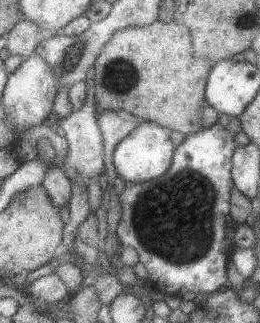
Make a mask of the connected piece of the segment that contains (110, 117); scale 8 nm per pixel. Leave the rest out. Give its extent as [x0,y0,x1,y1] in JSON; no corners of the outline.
[95,110,144,185]

